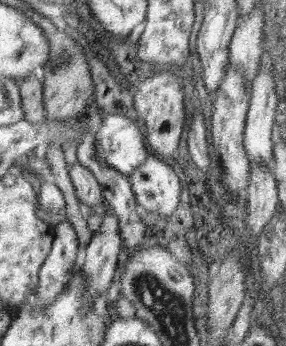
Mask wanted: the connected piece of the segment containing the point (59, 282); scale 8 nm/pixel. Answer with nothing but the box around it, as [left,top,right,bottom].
[37,221,82,308]

